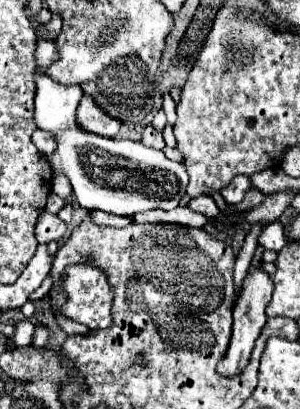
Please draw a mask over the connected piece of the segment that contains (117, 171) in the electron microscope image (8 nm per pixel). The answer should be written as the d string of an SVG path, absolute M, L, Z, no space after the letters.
M38 36L34 48L34 120L40 130L46 130L56 138L56 150L46 156L52 172L64 174L70 180L78 204L86 210L104 210L118 216L132 216L152 208L176 208L180 198L186 194L186 186L172 178L188 178L184 164L166 158L162 150L142 146L140 142L84 132L84 128L76 124L76 108L84 96L82 88L76 84L60 84L46 74L48 64L54 64L58 56L60 54L56 48L56 40Z

